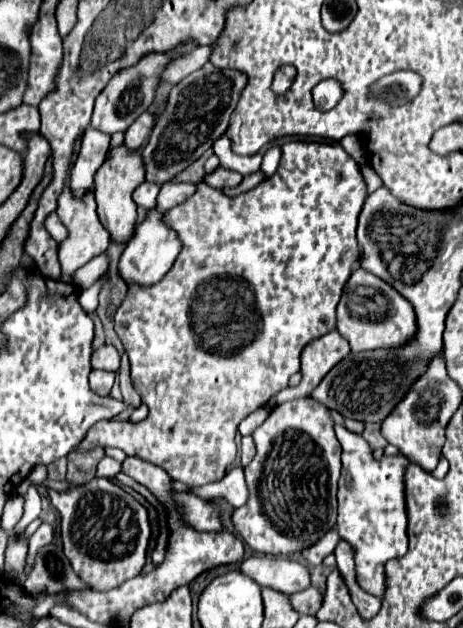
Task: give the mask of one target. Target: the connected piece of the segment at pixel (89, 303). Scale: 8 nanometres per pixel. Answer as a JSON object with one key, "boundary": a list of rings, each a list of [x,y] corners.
{"boundary":[[[103,274],[91,288],[85,288],[85,290],[79,292],[79,302],[81,302],[81,306],[83,306],[83,310],[85,310],[87,314],[91,314],[91,312],[97,310],[97,304],[99,304],[97,294],[99,294],[101,286],[105,284],[105,282],[107,282],[107,274]]]}

